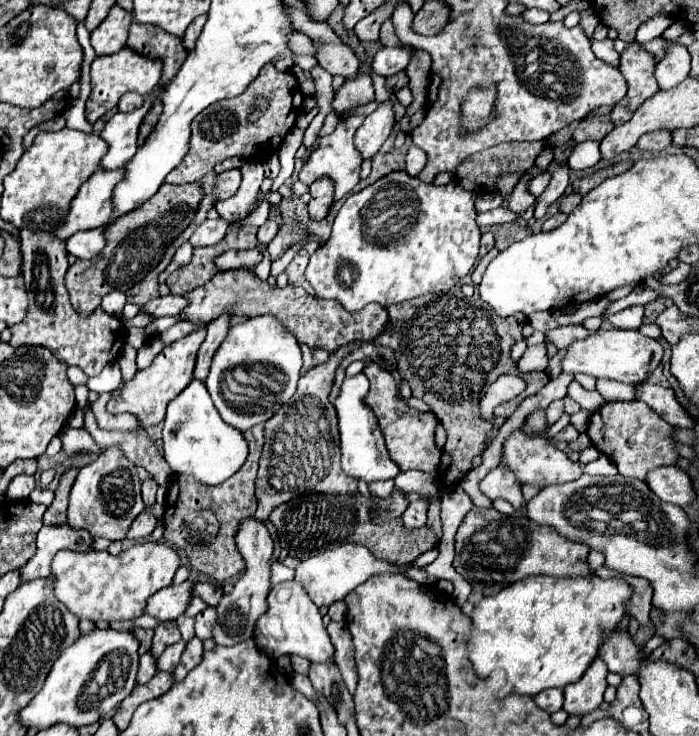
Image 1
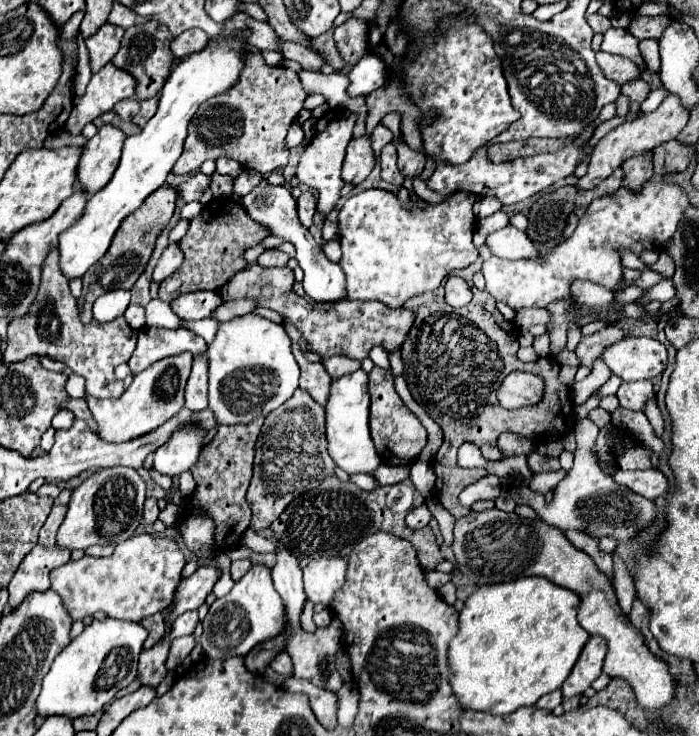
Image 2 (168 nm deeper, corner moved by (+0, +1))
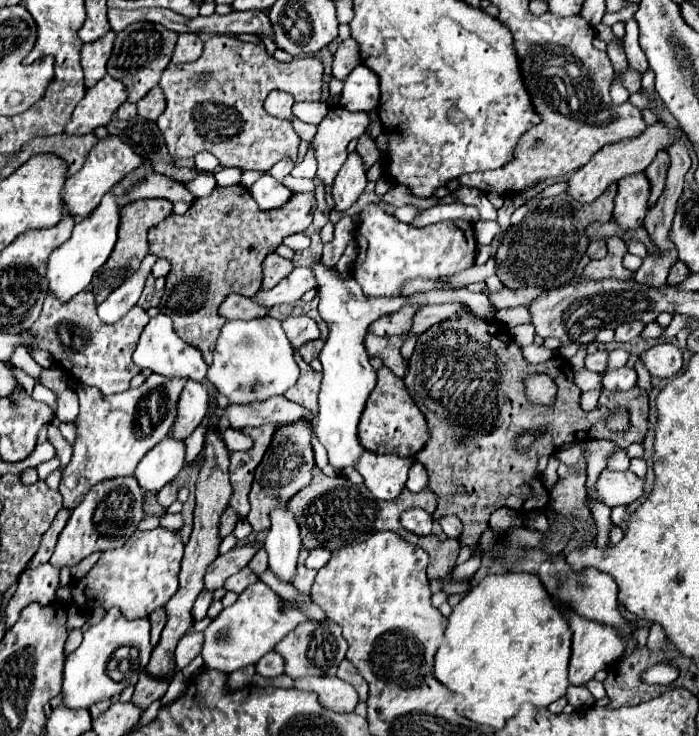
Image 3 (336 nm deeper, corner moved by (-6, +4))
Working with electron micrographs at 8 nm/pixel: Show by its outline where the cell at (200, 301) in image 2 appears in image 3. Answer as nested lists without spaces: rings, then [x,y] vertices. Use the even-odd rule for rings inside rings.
[[[236,293],[228,295],[218,307],[218,315],[226,319],[252,319],[252,317],[264,317],[266,313],[268,313],[266,307],[260,307],[248,297]]]

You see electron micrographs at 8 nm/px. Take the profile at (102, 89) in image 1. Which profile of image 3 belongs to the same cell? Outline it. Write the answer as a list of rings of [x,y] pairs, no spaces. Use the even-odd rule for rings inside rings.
[[[110,75],[102,77],[94,87],[86,89],[84,99],[76,105],[70,123],[66,125],[68,135],[86,135],[96,127],[106,125],[116,109],[128,99],[128,89],[122,81]]]

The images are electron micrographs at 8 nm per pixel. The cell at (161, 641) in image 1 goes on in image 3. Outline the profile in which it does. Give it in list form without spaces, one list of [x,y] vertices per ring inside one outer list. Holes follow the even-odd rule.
[[[140,673],[140,679],[136,683],[136,691],[134,691],[134,697],[132,701],[136,705],[140,705],[142,709],[146,709],[152,701],[164,697],[168,689],[168,677],[152,677],[150,673]]]

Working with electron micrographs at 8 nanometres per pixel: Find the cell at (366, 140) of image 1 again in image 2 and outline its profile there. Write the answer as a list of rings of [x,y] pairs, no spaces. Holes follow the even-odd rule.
[[[362,136],[358,140],[350,140],[342,166],[342,180],[358,186],[368,178],[372,168],[374,168],[374,154],[370,148],[370,138]]]

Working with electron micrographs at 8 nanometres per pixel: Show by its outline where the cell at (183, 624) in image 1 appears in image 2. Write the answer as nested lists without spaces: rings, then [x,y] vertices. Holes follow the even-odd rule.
[[[192,610],[192,612],[184,612],[182,616],[178,616],[178,618],[174,620],[168,638],[174,640],[174,638],[180,638],[180,636],[188,636],[188,634],[194,632],[196,624],[198,624],[198,612],[196,612],[196,610]]]

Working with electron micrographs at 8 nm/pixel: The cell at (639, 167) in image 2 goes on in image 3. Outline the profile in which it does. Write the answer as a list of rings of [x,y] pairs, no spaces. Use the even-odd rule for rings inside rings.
[[[644,171],[632,173],[618,181],[614,219],[624,229],[636,229],[644,223],[650,197],[650,181]]]

